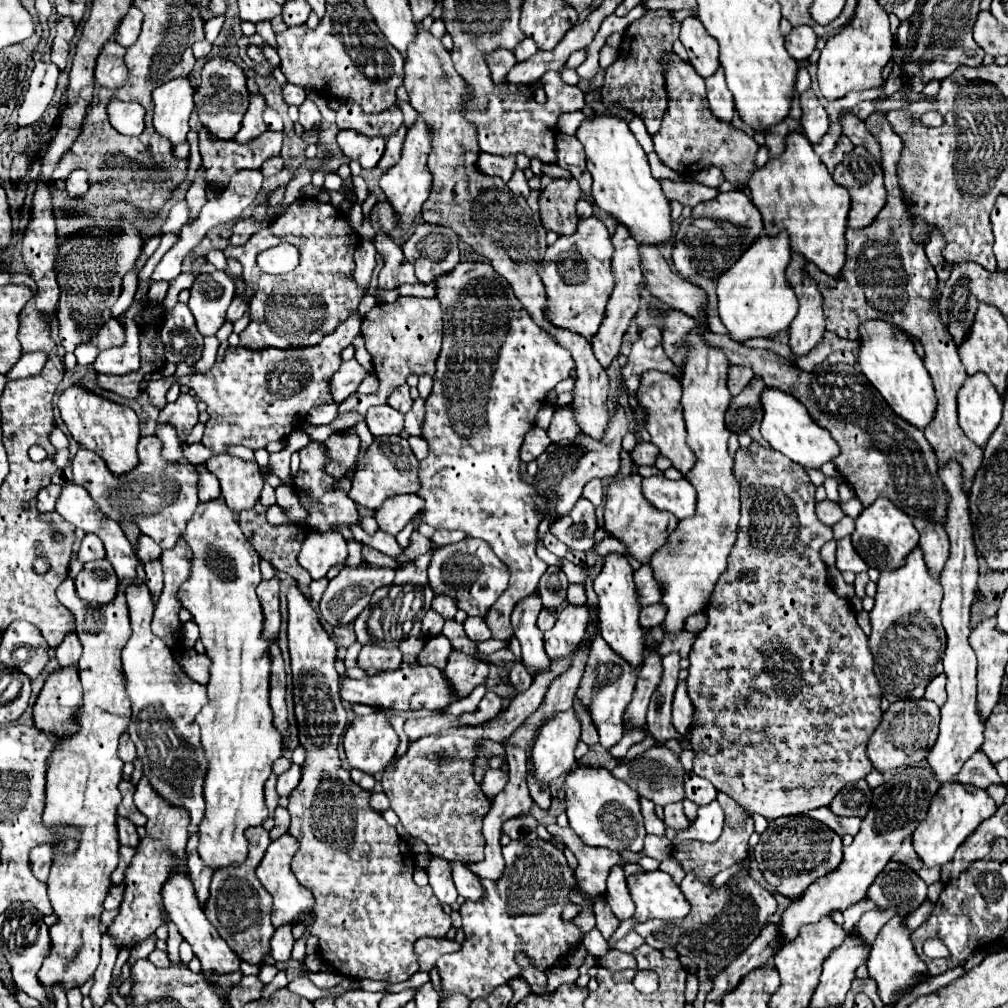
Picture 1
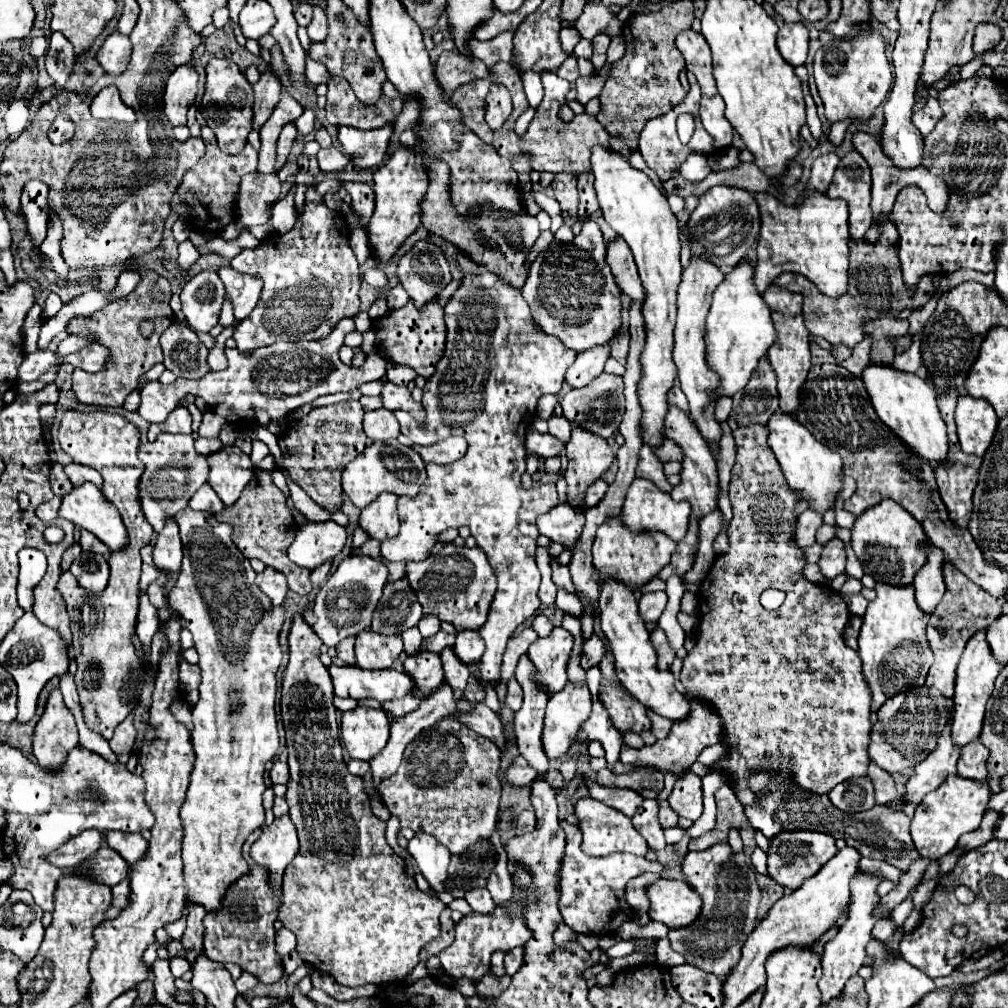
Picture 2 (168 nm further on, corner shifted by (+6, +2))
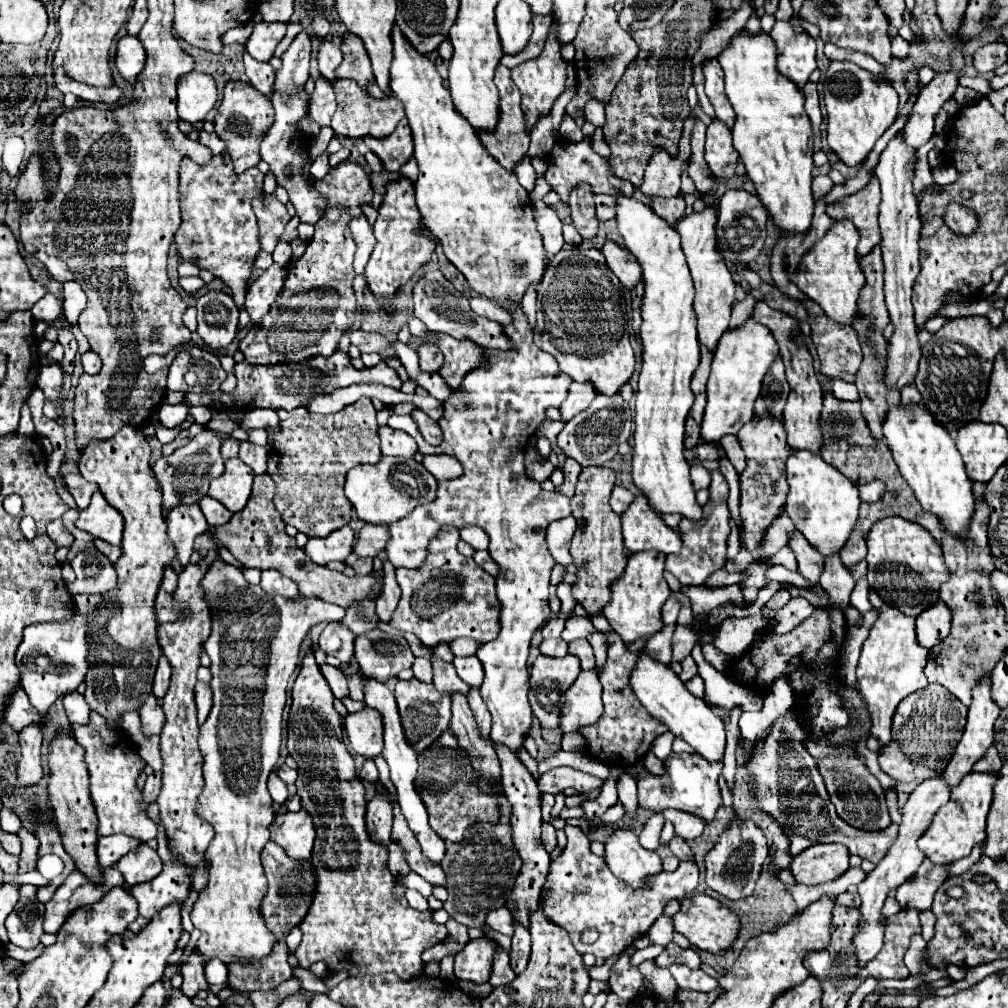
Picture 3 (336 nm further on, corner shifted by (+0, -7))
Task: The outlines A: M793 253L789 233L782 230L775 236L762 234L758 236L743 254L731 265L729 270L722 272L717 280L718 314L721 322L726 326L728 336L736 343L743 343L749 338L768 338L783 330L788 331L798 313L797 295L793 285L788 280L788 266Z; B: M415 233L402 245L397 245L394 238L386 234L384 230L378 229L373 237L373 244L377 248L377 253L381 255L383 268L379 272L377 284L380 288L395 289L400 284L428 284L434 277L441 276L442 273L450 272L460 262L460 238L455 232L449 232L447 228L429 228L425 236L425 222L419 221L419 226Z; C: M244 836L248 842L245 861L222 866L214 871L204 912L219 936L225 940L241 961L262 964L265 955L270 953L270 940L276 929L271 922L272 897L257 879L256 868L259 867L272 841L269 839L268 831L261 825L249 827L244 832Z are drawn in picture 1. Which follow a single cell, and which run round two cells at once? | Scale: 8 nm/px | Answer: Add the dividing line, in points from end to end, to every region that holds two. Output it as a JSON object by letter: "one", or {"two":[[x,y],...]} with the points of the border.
{"A":"one","B":{"two":[[400,245],[400,250],[412,264],[414,274],[420,281]]},"C":"one"}

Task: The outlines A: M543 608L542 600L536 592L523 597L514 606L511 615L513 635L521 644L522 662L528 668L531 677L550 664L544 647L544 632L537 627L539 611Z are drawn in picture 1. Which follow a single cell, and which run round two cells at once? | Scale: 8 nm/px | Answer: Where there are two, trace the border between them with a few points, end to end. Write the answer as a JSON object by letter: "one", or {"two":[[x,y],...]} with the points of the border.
{"A":"one"}

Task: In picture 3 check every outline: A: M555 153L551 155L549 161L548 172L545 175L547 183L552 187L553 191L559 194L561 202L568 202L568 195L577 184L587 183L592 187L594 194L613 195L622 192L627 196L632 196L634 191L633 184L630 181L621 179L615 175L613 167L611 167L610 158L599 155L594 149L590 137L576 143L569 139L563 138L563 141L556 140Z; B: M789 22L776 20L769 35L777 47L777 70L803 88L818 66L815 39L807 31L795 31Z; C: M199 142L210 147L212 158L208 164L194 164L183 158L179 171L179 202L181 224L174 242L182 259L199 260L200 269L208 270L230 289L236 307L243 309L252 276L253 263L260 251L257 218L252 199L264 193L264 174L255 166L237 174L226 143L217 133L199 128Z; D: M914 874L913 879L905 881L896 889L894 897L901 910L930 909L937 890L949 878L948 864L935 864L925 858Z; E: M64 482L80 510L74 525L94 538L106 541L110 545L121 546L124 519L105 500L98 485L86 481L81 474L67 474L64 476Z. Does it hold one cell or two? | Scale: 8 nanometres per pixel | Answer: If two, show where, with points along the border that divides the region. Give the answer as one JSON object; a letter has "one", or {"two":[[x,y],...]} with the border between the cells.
{"A":"one","B":"one","C":"one","D":"one","E":{"two":[[98,490],[90,497],[88,505],[80,510]]}}

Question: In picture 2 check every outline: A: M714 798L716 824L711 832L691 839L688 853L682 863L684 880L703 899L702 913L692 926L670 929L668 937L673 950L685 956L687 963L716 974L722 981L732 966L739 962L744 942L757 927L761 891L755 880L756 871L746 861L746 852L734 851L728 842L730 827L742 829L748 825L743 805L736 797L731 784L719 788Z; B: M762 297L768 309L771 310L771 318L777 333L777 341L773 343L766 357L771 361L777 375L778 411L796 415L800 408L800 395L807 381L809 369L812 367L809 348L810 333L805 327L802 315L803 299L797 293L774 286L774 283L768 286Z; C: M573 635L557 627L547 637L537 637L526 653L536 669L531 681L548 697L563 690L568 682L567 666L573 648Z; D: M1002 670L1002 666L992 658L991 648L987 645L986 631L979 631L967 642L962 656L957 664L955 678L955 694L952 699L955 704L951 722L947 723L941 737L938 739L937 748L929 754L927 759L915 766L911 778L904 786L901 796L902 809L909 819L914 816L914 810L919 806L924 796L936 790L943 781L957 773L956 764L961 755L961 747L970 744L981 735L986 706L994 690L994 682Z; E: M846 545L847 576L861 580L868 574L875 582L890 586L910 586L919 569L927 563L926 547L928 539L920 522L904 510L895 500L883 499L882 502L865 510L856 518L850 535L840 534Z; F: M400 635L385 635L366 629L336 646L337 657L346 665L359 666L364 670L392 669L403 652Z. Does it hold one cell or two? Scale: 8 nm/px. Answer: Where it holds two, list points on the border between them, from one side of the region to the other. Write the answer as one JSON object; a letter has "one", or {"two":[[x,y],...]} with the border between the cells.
{"A":{"two":[[727,841],[714,843],[705,849],[688,851]]},"B":"one","C":"one","D":{"two":[[951,722],[950,735],[952,741],[960,747]]},"E":{"two":[[851,541],[850,547],[854,551],[864,574]]},"F":{"two":[[354,637],[353,654],[356,665]]}}

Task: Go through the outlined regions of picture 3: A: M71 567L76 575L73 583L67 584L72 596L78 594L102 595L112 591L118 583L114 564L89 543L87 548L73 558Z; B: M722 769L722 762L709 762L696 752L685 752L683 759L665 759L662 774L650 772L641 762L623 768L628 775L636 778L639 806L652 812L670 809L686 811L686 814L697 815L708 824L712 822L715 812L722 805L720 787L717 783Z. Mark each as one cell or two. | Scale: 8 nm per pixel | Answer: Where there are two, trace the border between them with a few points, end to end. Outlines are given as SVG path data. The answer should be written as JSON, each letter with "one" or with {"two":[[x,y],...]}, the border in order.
{"A":"one","B":"one"}

